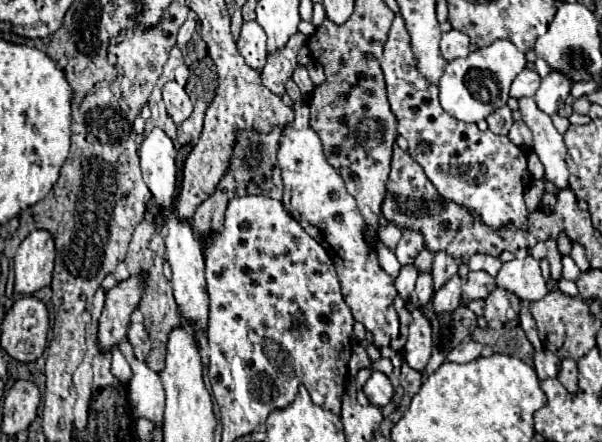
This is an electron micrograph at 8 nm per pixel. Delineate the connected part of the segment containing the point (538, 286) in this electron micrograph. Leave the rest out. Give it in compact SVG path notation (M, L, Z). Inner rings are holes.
M532 255L504 263L496 275L496 285L514 293L522 301L540 301L548 293L538 261Z

